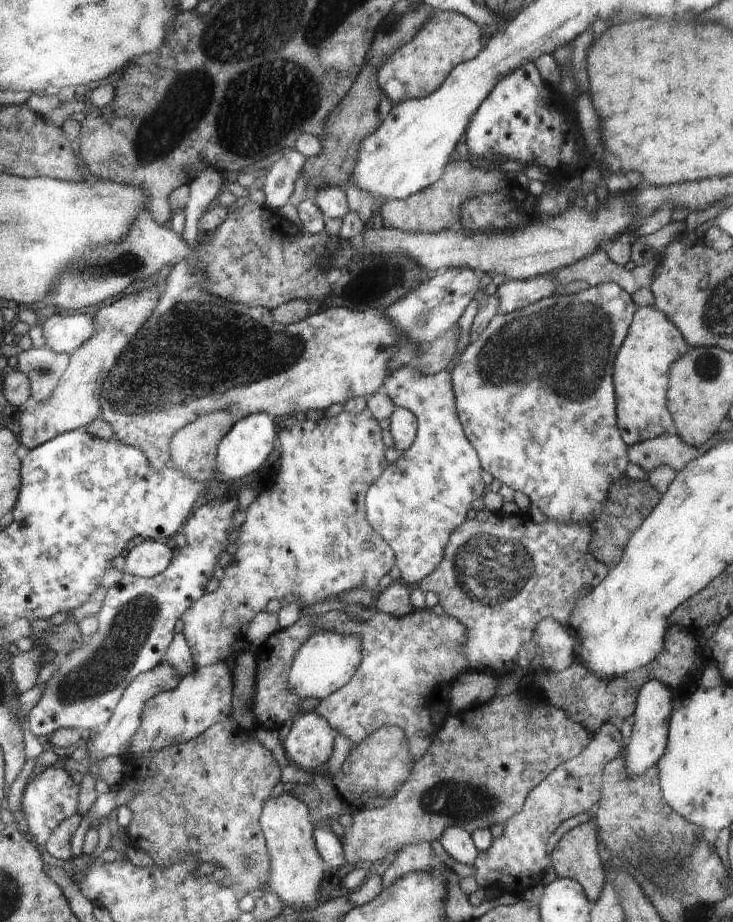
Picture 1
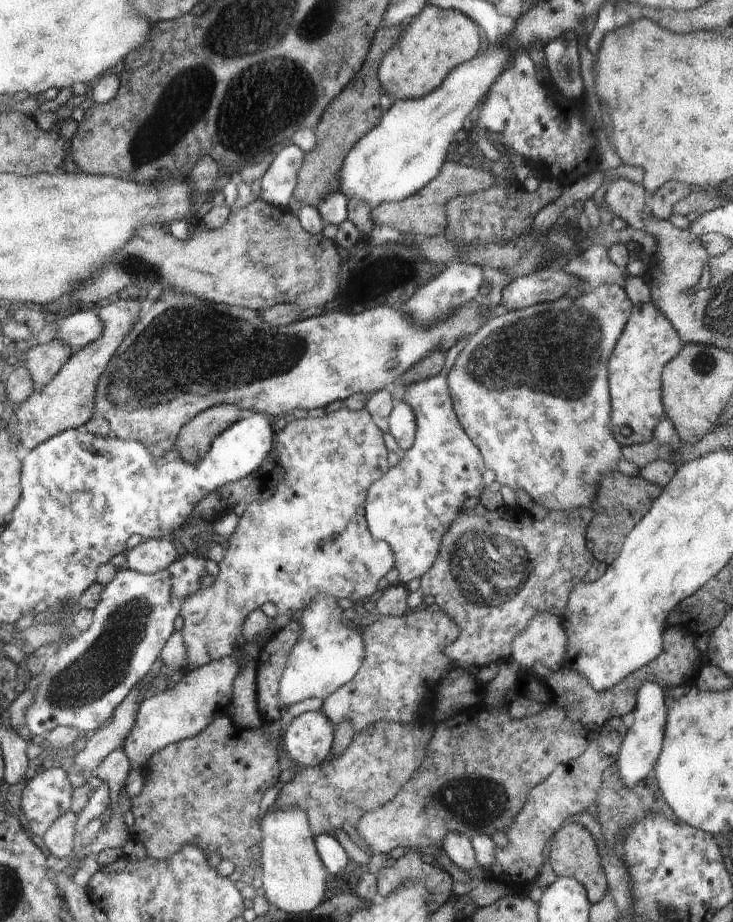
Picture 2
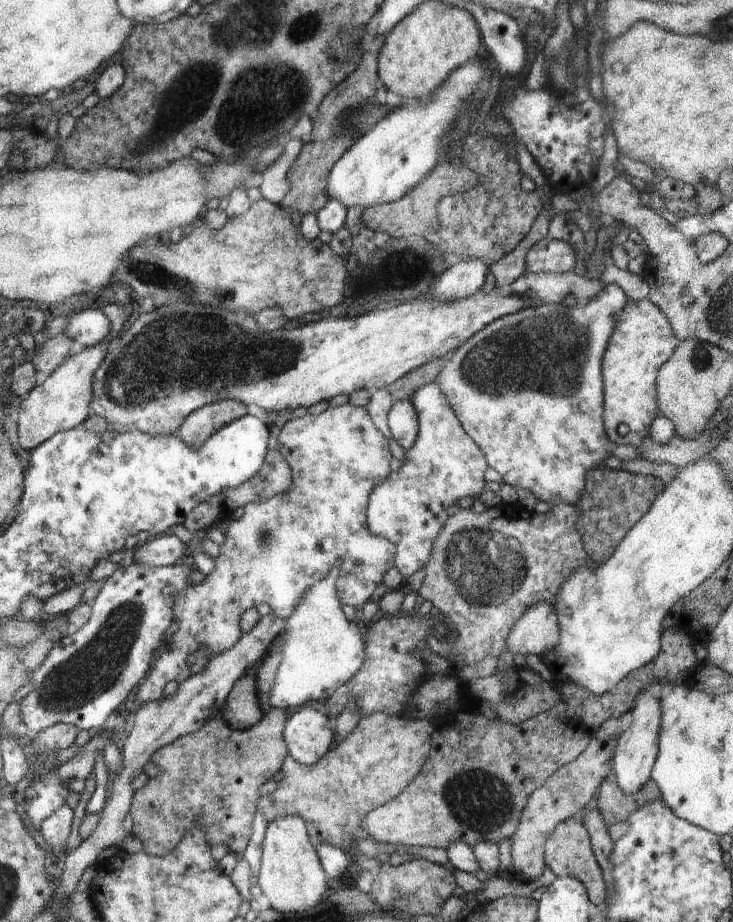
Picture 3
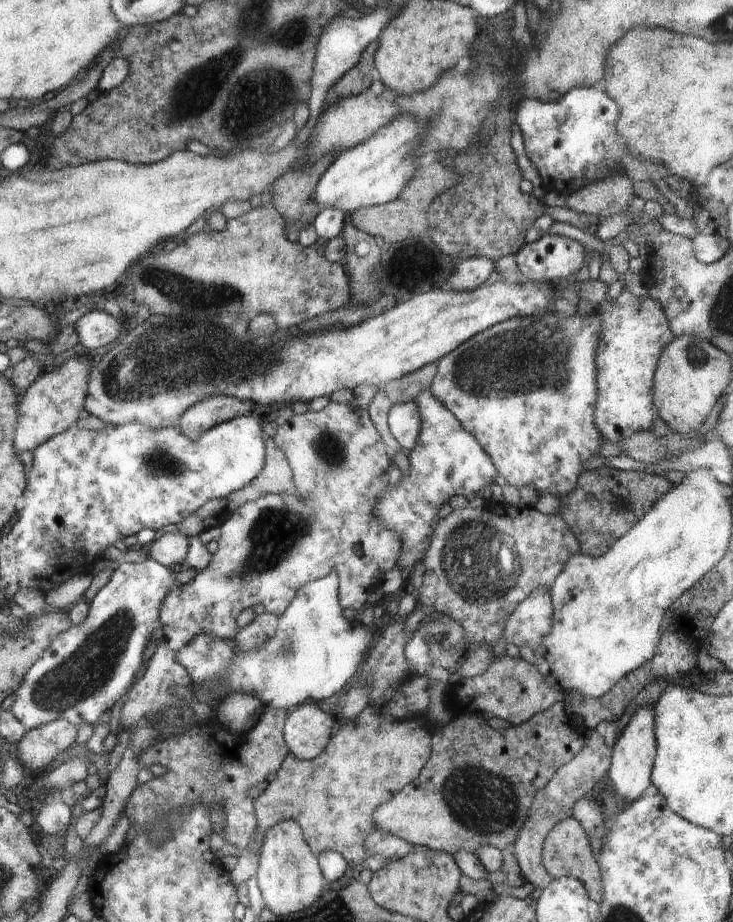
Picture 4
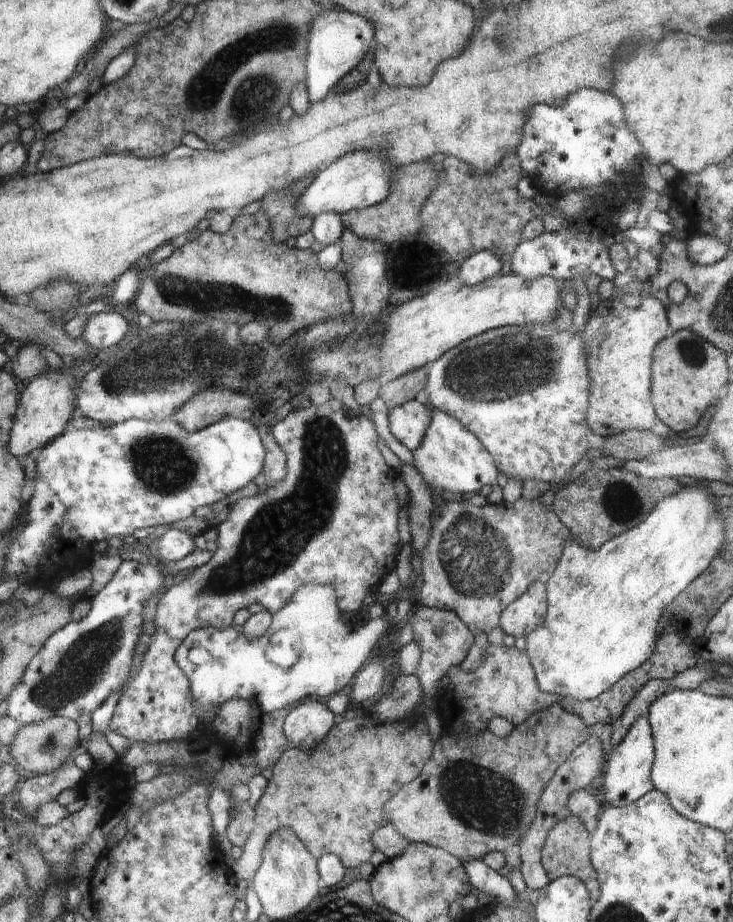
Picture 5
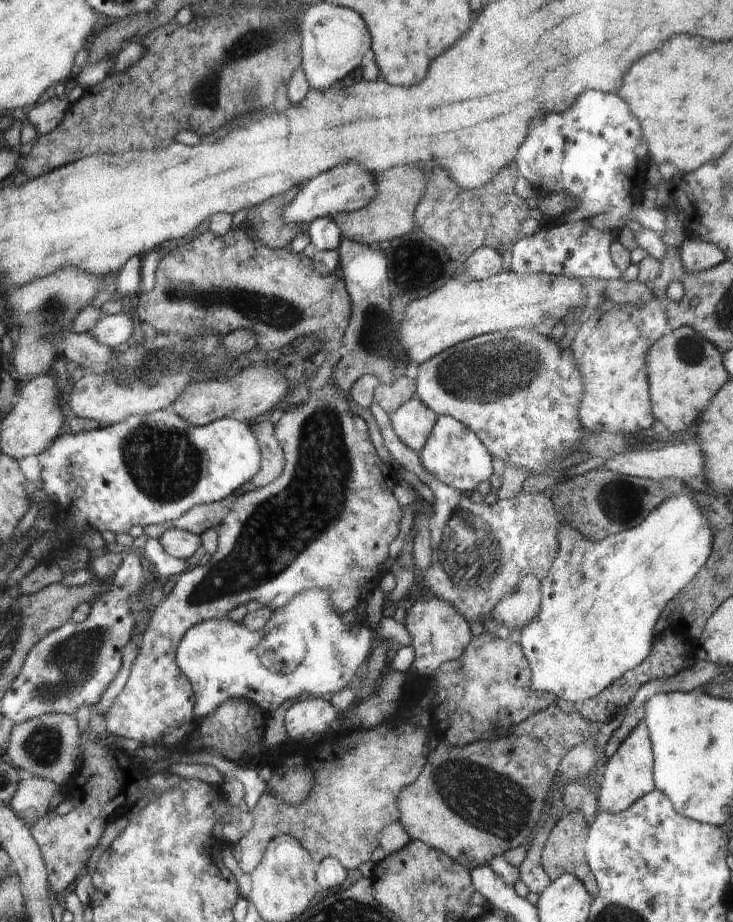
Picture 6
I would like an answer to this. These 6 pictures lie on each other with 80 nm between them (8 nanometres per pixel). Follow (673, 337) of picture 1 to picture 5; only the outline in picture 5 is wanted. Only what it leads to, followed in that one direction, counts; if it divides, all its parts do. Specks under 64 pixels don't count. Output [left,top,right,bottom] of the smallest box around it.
[582,291,672,441]

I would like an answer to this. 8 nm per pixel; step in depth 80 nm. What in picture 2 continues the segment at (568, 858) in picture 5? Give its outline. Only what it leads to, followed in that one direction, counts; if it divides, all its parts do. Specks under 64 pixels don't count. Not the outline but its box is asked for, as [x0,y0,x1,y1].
[549,823,606,903]

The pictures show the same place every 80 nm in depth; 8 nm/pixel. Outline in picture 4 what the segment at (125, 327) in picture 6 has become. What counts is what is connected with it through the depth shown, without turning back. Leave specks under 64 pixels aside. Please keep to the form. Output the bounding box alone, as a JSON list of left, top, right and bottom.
[76,310,120,350]

